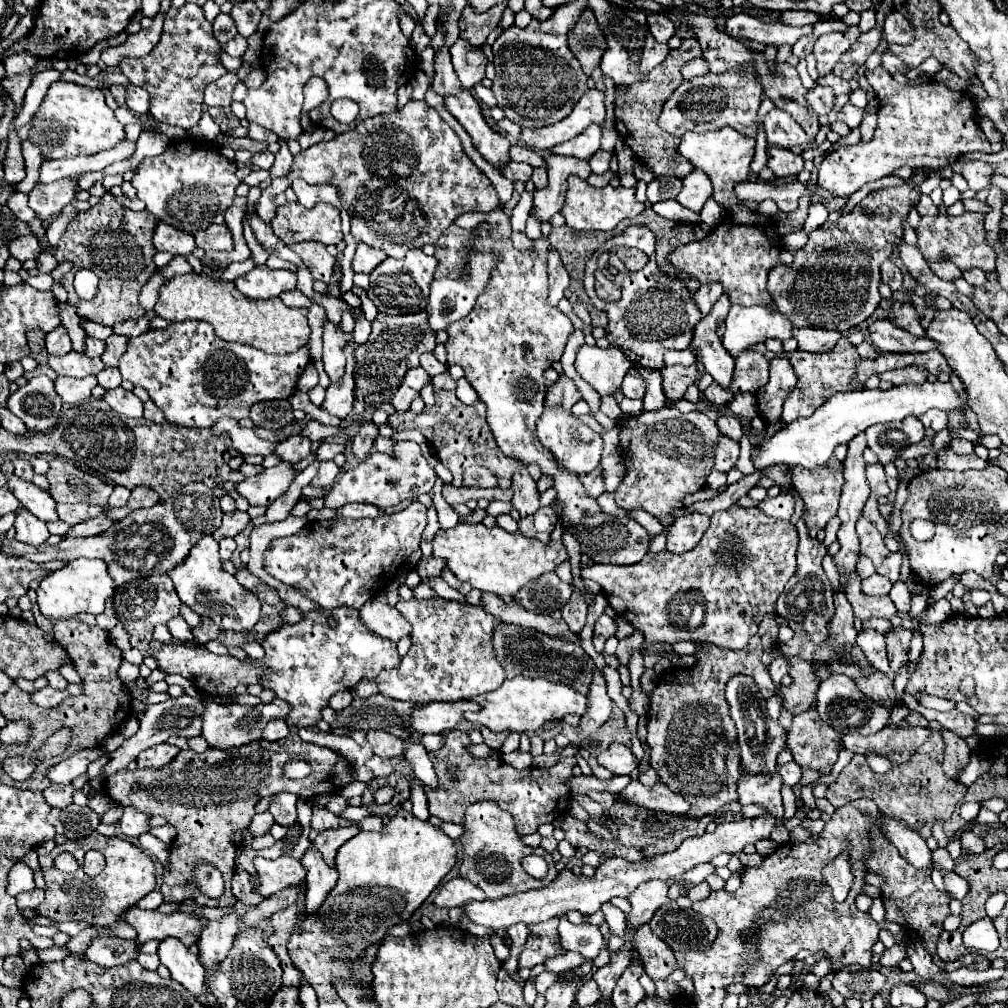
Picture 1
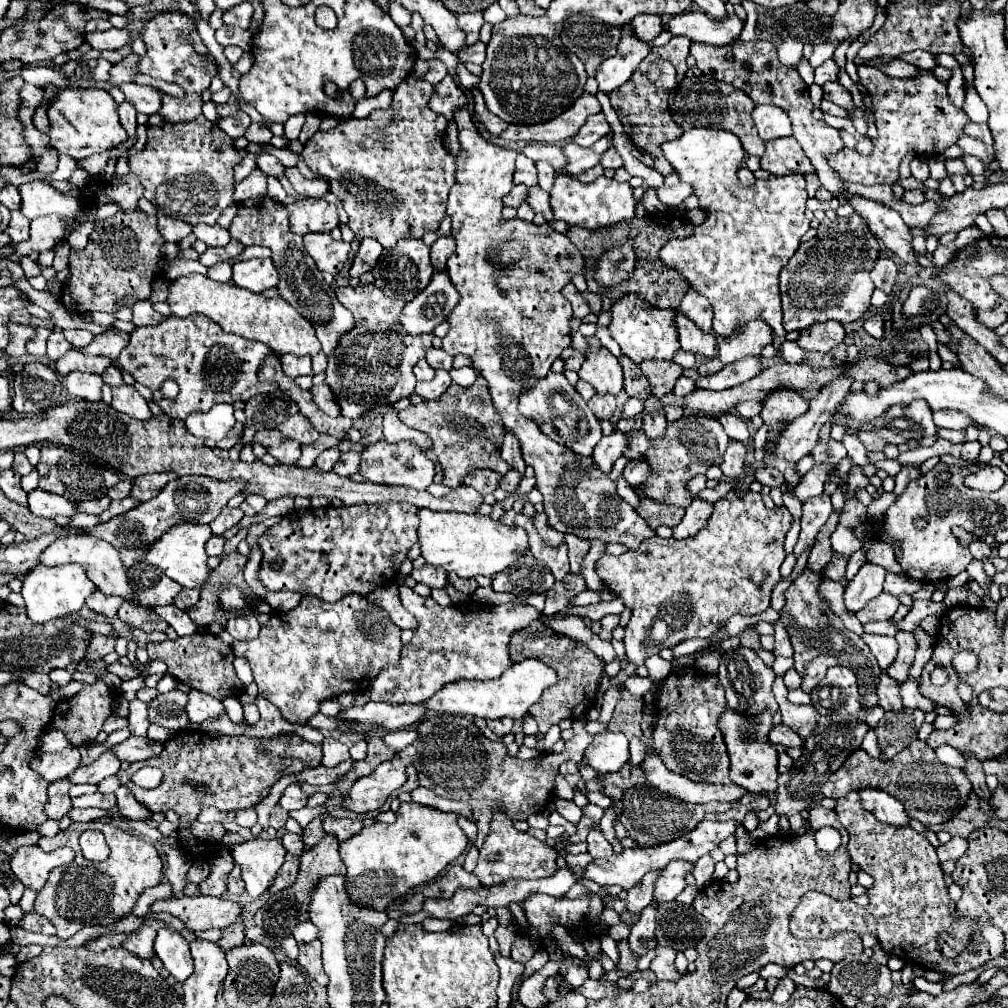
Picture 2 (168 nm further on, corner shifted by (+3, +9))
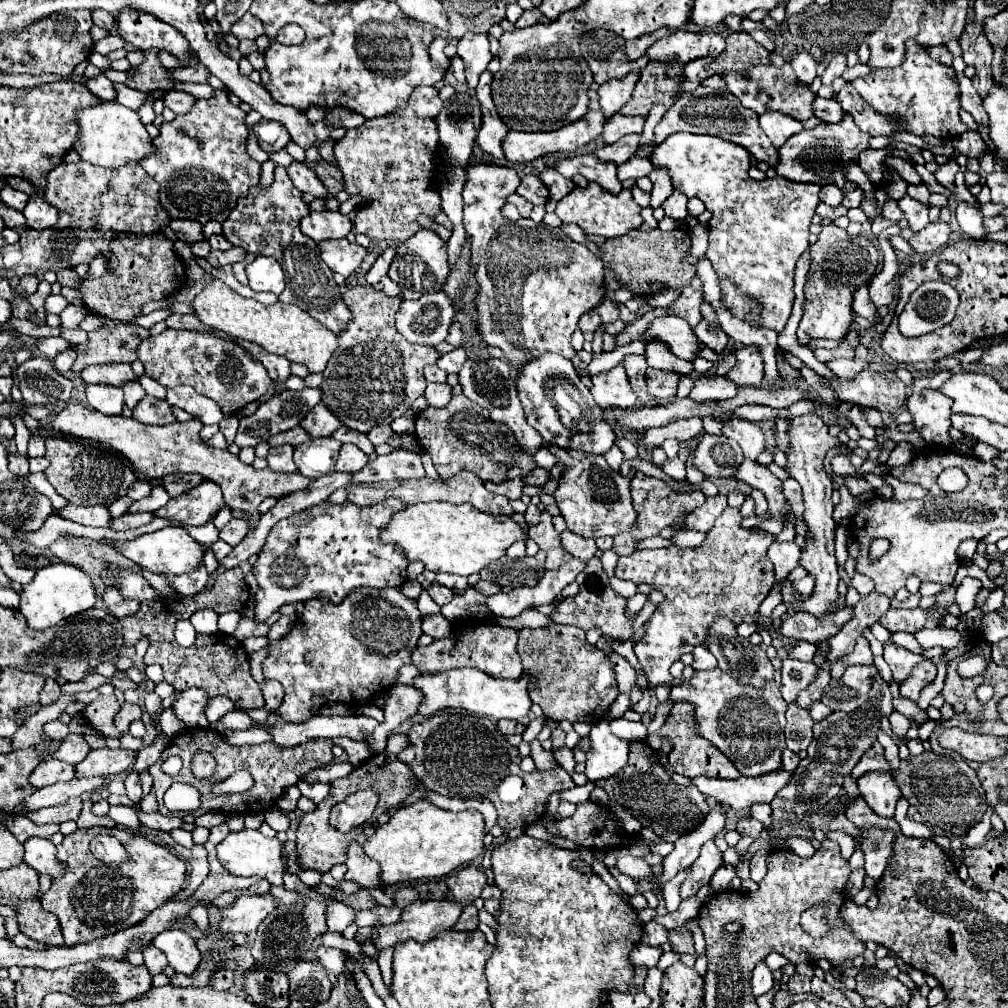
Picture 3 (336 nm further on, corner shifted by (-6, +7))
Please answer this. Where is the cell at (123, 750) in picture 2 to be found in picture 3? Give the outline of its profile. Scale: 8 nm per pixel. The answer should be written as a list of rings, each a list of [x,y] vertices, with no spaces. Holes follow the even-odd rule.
[[[96,749],[76,765],[76,777],[96,777],[96,775],[116,775],[132,765],[136,751],[130,749]]]

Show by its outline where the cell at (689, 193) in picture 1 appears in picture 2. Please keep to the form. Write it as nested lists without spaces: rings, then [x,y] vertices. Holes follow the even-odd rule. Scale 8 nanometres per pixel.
[[[675,173],[665,177],[665,183],[657,189],[657,199],[667,205],[667,207],[677,207],[681,205],[689,195],[693,193],[691,185],[685,185],[683,181],[679,181],[679,177]]]

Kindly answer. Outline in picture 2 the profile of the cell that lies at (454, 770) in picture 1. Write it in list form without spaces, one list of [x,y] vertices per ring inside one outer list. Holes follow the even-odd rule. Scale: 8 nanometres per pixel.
[[[429,715],[417,725],[419,737],[403,751],[403,765],[413,765],[417,769],[419,785],[431,789],[435,795],[445,799],[467,801],[473,807],[473,816],[478,828],[475,846],[479,850],[487,836],[487,828],[494,808],[499,805],[513,821],[527,821],[529,815],[545,809],[547,799],[555,787],[557,769],[566,761],[579,764],[585,749],[593,737],[585,731],[583,719],[573,721],[573,737],[565,743],[561,753],[543,753],[541,759],[521,761],[517,757],[509,757],[505,743],[489,741],[473,721],[459,715]]]

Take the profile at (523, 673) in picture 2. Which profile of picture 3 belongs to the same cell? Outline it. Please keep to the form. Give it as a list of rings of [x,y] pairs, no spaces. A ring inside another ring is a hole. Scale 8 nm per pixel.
[[[452,669],[452,671],[432,673],[432,675],[418,675],[412,685],[426,695],[426,699],[420,703],[418,709],[418,713],[426,717],[446,707],[460,707],[478,717],[522,719],[528,715],[532,707],[532,699],[530,699],[532,683],[536,683],[536,679],[532,679],[532,675],[528,673],[524,673],[520,679],[494,679],[488,677],[488,673],[478,669]]]

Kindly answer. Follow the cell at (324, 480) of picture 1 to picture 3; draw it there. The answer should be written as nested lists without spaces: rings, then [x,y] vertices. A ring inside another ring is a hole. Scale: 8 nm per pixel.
[[[342,445],[340,455],[336,459],[336,471],[358,473],[366,463],[368,463],[366,453],[362,453],[356,445]]]

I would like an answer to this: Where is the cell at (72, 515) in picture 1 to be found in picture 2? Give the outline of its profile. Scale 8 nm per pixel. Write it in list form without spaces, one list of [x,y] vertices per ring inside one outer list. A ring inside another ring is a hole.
[[[109,497],[91,499],[91,501],[79,501],[79,503],[77,503],[77,511],[79,511],[79,513],[99,515],[99,513],[103,513],[103,511],[105,511],[109,505],[111,505],[111,499],[109,499]]]

